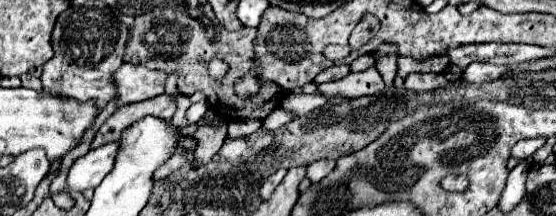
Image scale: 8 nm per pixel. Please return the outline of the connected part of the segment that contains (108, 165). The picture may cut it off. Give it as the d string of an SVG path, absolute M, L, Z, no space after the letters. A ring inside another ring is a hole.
M117 142L103 144L95 150L89 150L85 156L77 158L67 174L67 192L83 192L87 188L97 188L99 182L111 172L115 154L117 154Z

